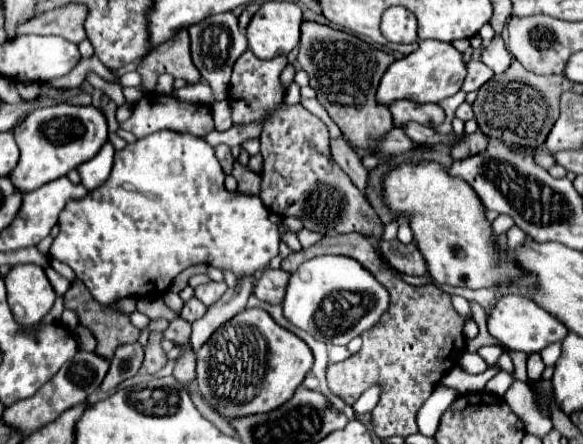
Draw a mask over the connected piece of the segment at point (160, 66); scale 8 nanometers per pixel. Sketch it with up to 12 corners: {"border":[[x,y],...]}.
{"border":[[187,29],[141,59],[145,83],[151,71],[197,83]]}

